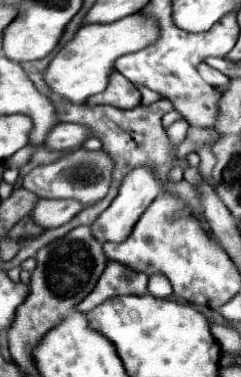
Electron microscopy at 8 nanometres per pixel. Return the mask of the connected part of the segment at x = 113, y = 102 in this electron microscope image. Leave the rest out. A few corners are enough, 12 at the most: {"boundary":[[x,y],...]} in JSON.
{"boundary":[[121,72],[109,86],[87,100],[87,106],[135,108],[139,88]]}

